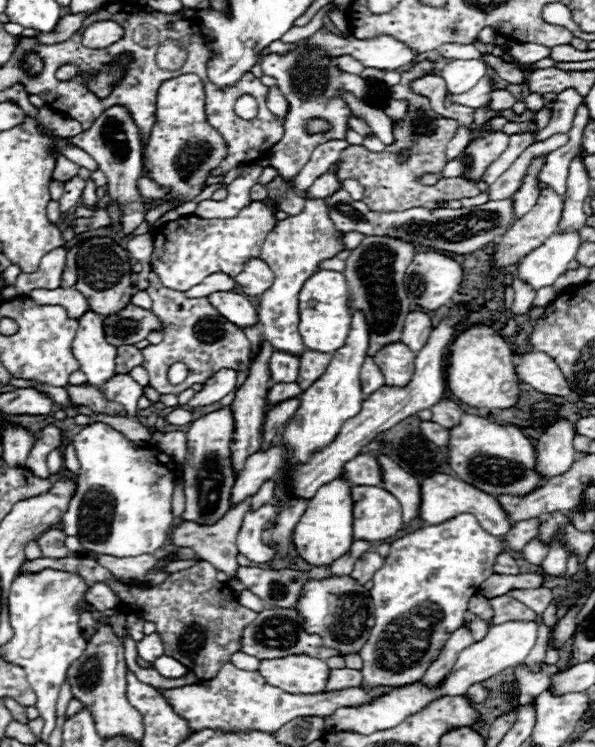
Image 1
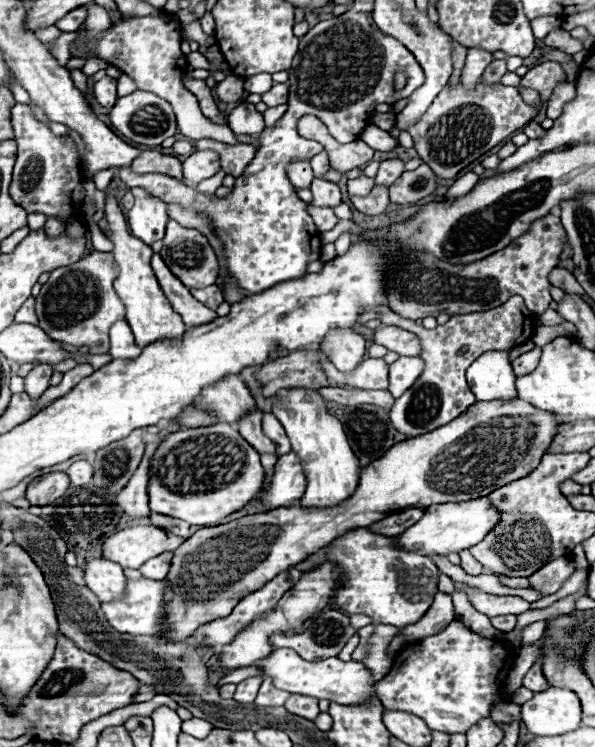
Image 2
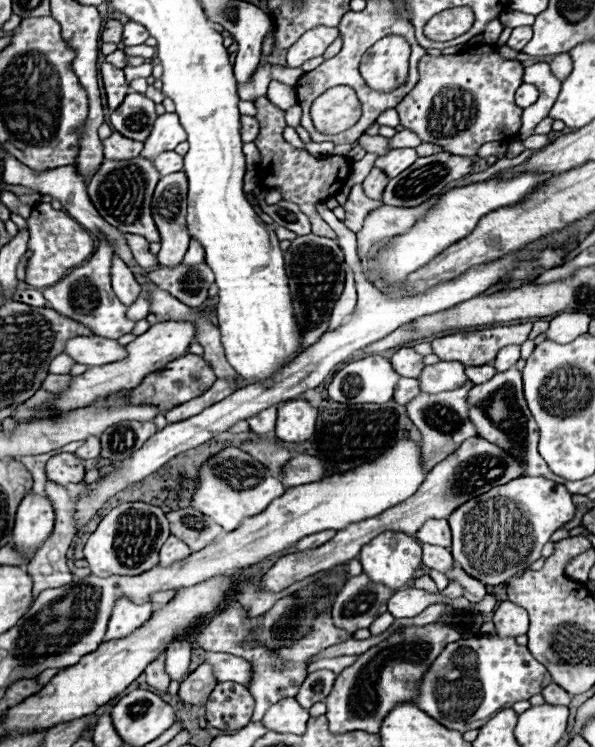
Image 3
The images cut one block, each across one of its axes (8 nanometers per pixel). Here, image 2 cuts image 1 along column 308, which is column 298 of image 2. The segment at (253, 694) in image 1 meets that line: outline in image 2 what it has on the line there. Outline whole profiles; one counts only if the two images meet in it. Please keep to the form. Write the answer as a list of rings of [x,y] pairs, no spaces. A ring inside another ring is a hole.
[[[290,696],[288,704],[284,704],[284,708],[300,718],[308,718],[314,720],[318,716],[318,700],[312,696]]]

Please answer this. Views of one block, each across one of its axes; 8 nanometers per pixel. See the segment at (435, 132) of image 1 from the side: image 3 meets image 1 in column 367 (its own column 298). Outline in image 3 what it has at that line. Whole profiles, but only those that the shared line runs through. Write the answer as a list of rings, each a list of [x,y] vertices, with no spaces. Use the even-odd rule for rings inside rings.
[[[260,98],[254,102],[258,108],[258,122],[260,122],[260,134],[256,138],[256,146],[260,150],[260,168],[258,168],[258,176],[262,180],[264,186],[282,192],[282,198],[288,202],[296,202],[302,212],[310,218],[312,222],[312,234],[316,236],[324,236],[324,238],[332,238],[336,240],[336,232],[320,218],[320,214],[316,212],[316,204],[320,204],[322,200],[334,196],[342,184],[346,182],[348,174],[350,174],[350,160],[346,156],[326,156],[326,158],[318,158],[308,154],[306,150],[298,150],[292,144],[288,144],[282,138],[284,132],[284,110],[276,108],[274,104],[268,102],[268,98]]]

